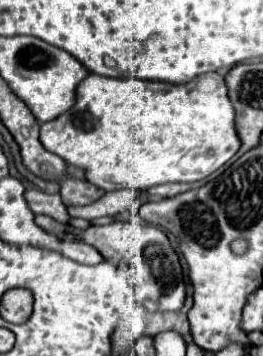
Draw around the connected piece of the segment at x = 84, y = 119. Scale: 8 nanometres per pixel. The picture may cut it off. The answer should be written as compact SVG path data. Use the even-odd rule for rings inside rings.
M89 74L77 88L75 106L57 120L41 124L41 142L65 162L83 168L87 180L103 190L149 190L167 182L197 182L221 168L241 146L235 128L235 108L223 76L207 74L187 84L169 84L139 78L107 78Z

